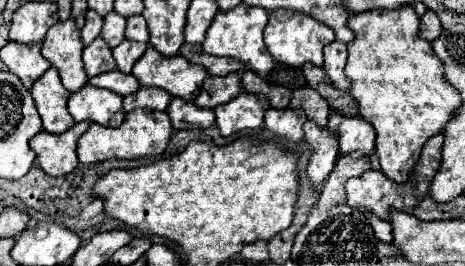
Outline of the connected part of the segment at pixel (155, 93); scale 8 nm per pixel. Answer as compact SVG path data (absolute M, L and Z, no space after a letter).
M142 86L138 92L124 96L124 112L144 108L144 110L166 110L172 96L162 92L162 88L146 88Z

